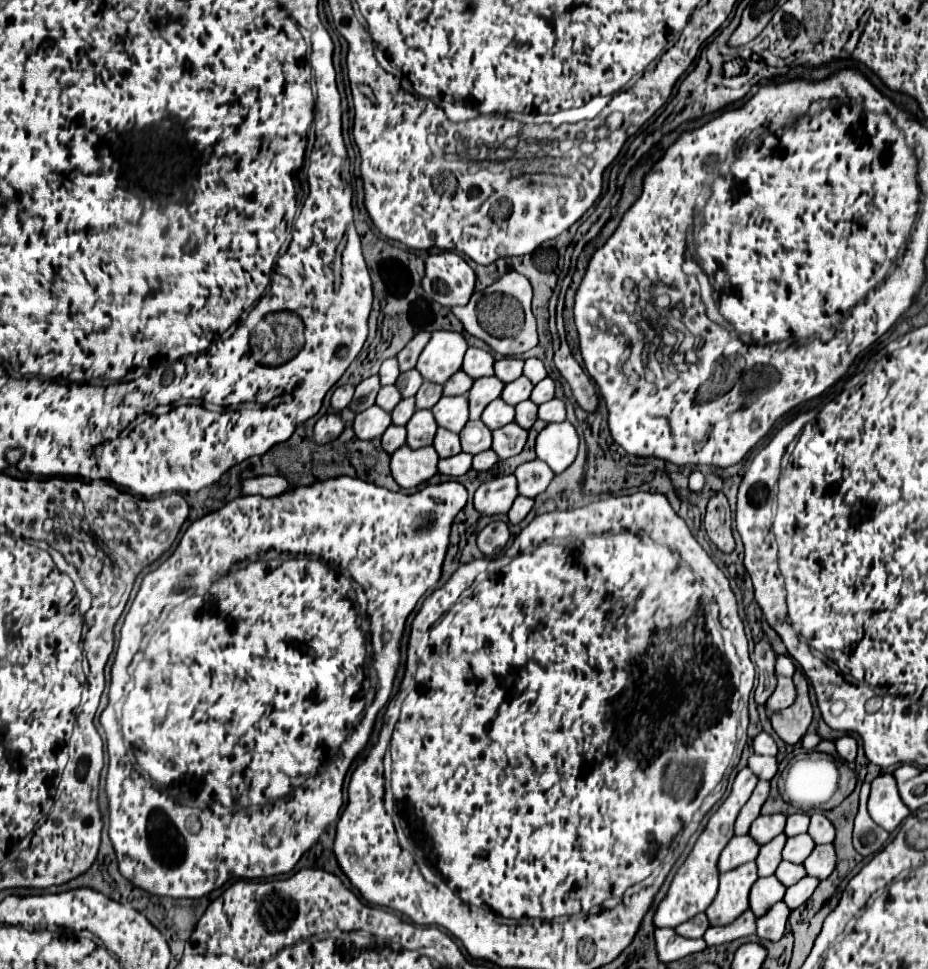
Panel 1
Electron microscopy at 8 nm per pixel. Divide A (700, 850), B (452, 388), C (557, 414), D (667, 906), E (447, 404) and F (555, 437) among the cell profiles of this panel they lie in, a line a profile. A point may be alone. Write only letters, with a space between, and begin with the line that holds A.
A D
B
C
E
F

